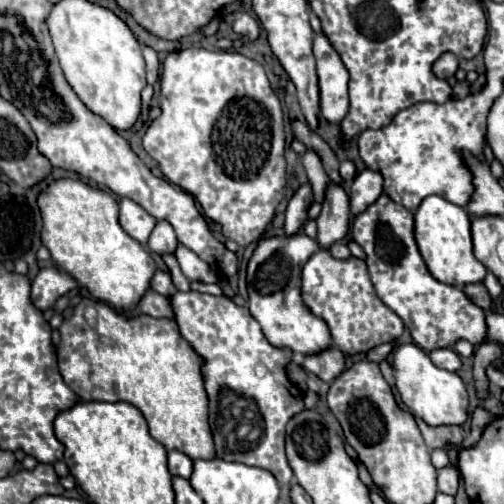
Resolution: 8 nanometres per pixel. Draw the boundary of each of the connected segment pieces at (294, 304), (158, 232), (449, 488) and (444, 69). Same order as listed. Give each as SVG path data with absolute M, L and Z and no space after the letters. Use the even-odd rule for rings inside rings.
M303 232L261 238L253 250L247 264L247 306L273 346L291 348L299 354L315 354L331 346L331 334L325 320L317 318L305 302L301 302L301 266L305 266L309 254L315 254L317 250L317 242Z
M159 220L159 222L155 224L155 228L153 228L151 236L149 236L149 242L147 242L147 246L149 246L153 252L157 252L157 254L175 252L177 244L179 244L179 242L177 242L177 238L175 238L175 230L173 230L173 226L171 226L169 222L165 222L165 220Z
M445 466L443 470L439 470L439 492L455 496L457 488L459 488L459 472L453 466Z
M445 52L445 54L433 64L435 76L437 76L437 78L443 78L443 80L455 76L457 68L459 68L459 60L457 60L457 56L451 54L451 52Z

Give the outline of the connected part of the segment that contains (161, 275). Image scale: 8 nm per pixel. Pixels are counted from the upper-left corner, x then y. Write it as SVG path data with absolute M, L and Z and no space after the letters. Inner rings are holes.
M155 270L155 274L153 274L153 278L151 278L151 288L155 290L155 292L159 292L159 294L163 294L163 296L171 296L173 292L175 292L175 286L173 286L173 282L171 282L171 276L167 274L167 272L163 272L163 270Z

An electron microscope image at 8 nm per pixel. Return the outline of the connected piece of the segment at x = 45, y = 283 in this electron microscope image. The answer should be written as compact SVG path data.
M57 266L43 268L39 270L37 278L33 280L33 290L31 290L31 300L39 310L47 310L55 304L55 300L69 290L73 290L77 282Z

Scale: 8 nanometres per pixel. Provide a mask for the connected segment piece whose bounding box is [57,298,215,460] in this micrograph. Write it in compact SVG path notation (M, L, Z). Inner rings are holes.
M83 298L73 316L63 320L59 332L59 370L65 384L81 400L129 402L143 412L151 436L161 442L165 450L179 450L191 460L215 458L215 444L209 428L209 398L201 378L201 358L197 358L189 342L181 338L175 320L151 318L147 314L129 318L105 302ZM85 306L97 308L97 328L87 326L83 318ZM101 336L111 338L115 344L103 344Z

